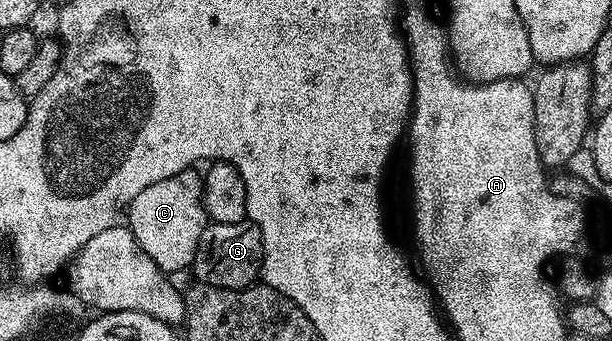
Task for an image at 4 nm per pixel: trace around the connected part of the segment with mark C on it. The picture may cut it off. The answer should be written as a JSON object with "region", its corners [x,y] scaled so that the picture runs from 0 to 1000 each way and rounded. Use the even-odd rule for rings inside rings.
{"region":[[[317,493],[304,496],[281,522],[229,557],[206,619],[206,663],[224,716],[273,804],[286,804],[315,777],[327,692],[343,654],[332,604],[333,522],[322,504]]]}

